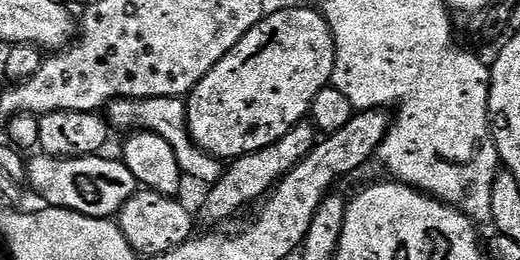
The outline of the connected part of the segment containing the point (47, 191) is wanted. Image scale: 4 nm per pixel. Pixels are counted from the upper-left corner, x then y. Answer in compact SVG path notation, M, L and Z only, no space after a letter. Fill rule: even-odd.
M43 153L35 155L27 162L26 181L49 207L70 209L95 219L113 218L140 187L123 160L108 161L97 155L74 159L58 159Z

